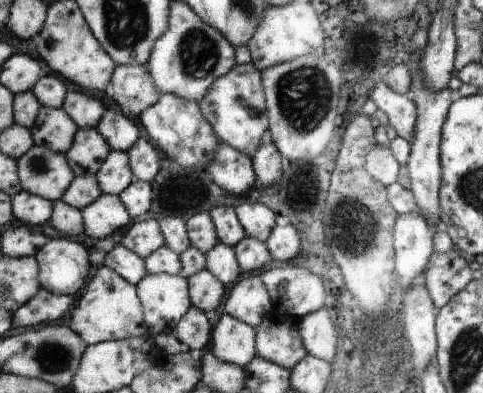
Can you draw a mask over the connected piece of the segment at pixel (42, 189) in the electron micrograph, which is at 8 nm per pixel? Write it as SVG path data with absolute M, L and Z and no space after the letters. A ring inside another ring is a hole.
M38 145L19 160L19 168L25 190L54 203L76 178L64 153Z

